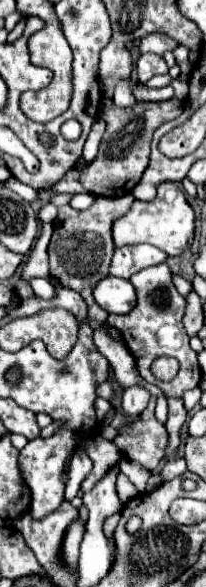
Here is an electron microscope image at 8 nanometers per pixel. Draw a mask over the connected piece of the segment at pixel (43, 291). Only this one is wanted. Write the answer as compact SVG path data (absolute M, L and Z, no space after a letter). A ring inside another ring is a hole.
M35 278L35 280L31 280L29 284L31 284L31 288L35 290L35 294L39 294L43 300L51 300L51 298L55 298L55 294L57 294L55 286L53 286L49 280L39 280L39 278Z

